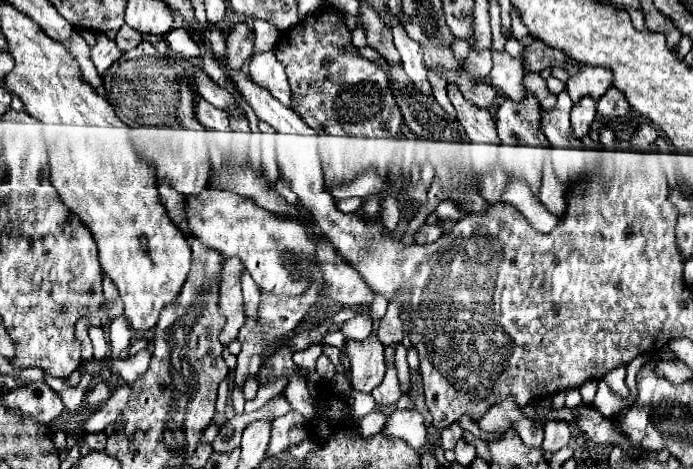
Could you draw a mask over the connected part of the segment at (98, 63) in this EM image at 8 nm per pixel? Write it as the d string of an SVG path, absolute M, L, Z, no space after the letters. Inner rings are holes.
M97 34L97 44L91 48L91 60L99 74L103 74L117 58L121 56L121 50L113 40L109 40L103 34Z

